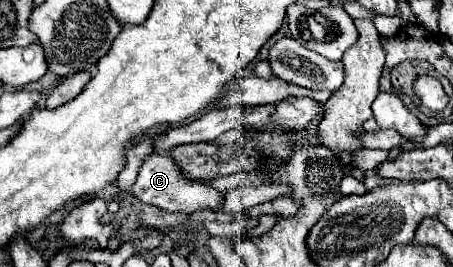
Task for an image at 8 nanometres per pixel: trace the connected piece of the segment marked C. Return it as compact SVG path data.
M151 153L145 157L145 161L139 169L137 181L133 183L133 189L129 189L129 191L131 191L131 195L141 199L143 203L157 205L159 209L165 209L165 211L193 213L193 211L201 211L201 209L217 209L223 205L221 195L213 187L209 187L201 181L183 179L175 161L169 159L167 155L161 155L161 153Z

